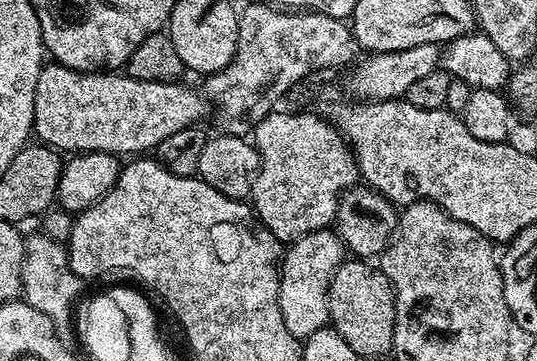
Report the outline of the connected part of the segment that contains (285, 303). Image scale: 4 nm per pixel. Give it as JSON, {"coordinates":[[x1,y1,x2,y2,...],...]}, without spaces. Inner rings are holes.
{"coordinates":[[334,230,310,232,290,241,291,248,282,253,279,269,279,305,281,318,289,329,289,334,300,342,306,342,317,330,328,327,331,315,327,305,327,291,331,277,345,259,343,242]]}

